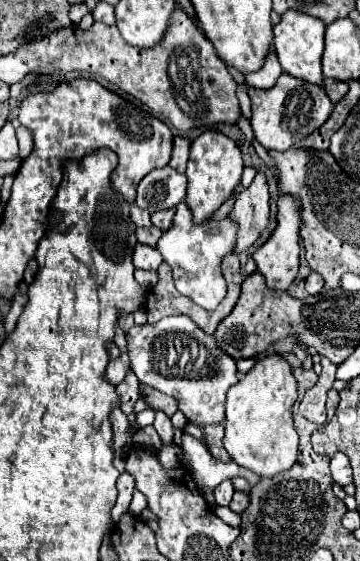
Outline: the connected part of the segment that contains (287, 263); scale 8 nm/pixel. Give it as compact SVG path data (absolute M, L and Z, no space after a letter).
M280 194L278 198L278 228L270 236L270 240L260 246L252 258L258 266L258 272L266 278L266 286L272 290L288 290L298 274L298 254L300 254L300 216L298 216L300 204L292 196Z

